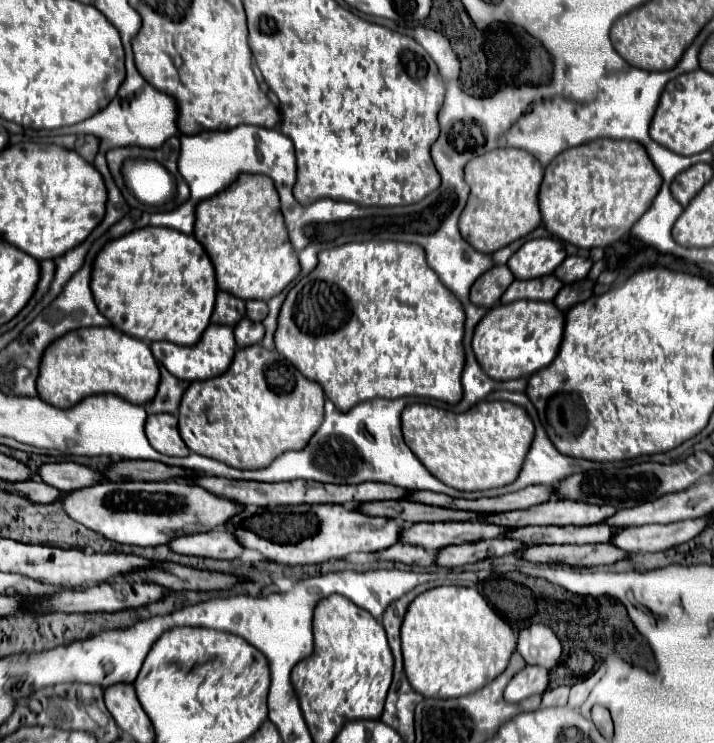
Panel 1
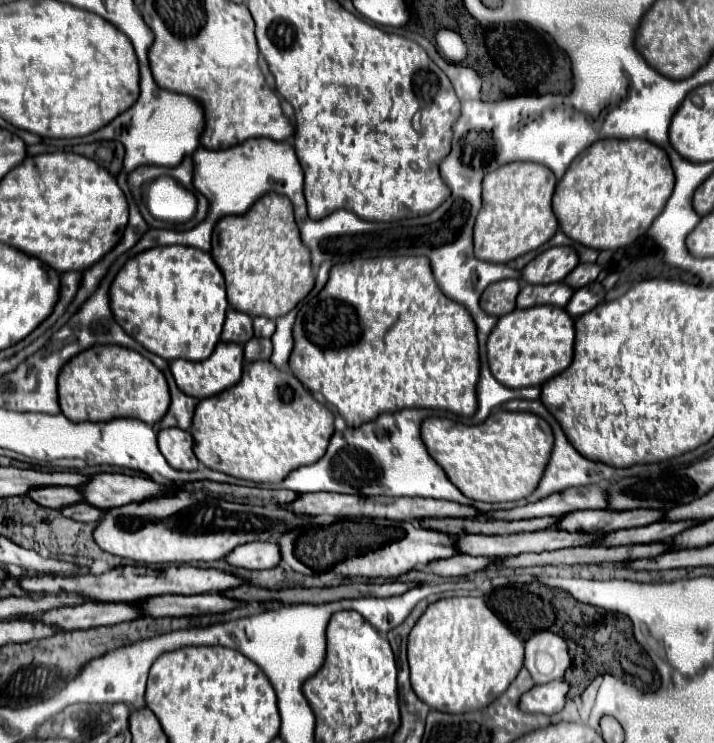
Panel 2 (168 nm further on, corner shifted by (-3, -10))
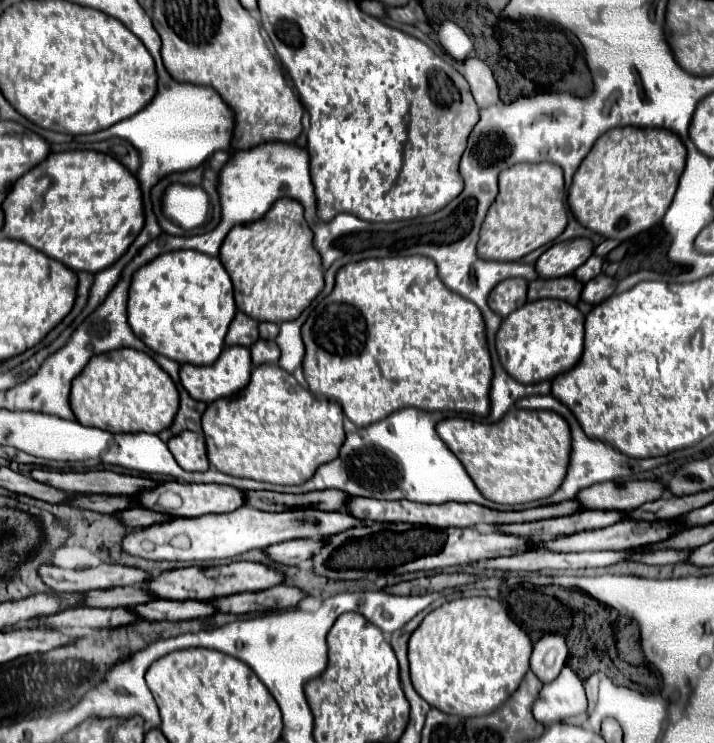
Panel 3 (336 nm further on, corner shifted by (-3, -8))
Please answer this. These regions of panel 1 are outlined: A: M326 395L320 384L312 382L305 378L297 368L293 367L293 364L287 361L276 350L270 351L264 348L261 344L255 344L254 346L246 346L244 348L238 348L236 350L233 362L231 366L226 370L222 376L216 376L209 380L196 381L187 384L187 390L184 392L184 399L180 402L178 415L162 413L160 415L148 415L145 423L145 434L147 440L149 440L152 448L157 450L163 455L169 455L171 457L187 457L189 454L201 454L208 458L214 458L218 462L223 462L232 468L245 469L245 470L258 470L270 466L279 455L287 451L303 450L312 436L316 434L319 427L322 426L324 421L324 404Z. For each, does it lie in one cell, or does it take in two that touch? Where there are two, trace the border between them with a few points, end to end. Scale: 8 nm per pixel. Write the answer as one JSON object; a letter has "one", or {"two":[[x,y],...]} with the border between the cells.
{"A":{"two":[[178,415],[177,426],[180,438],[191,453]]}}

